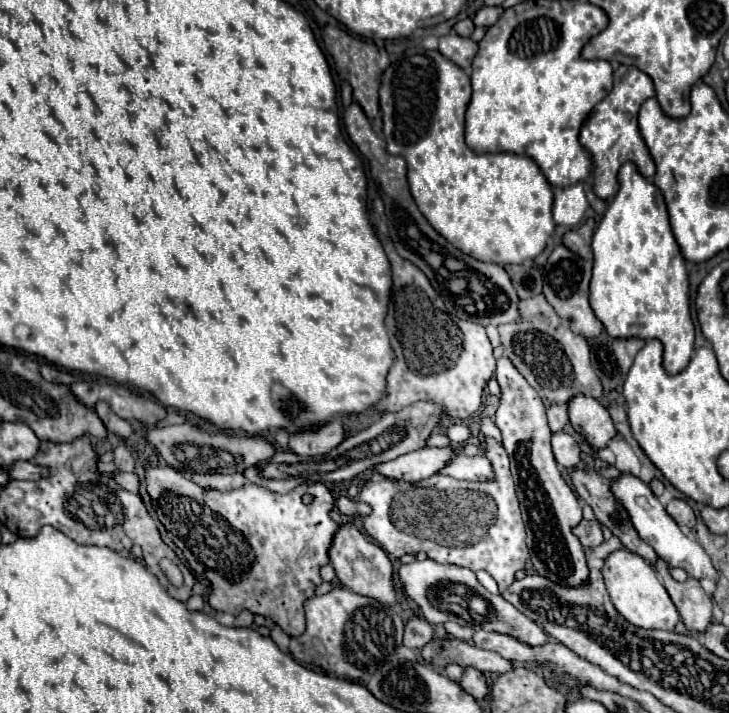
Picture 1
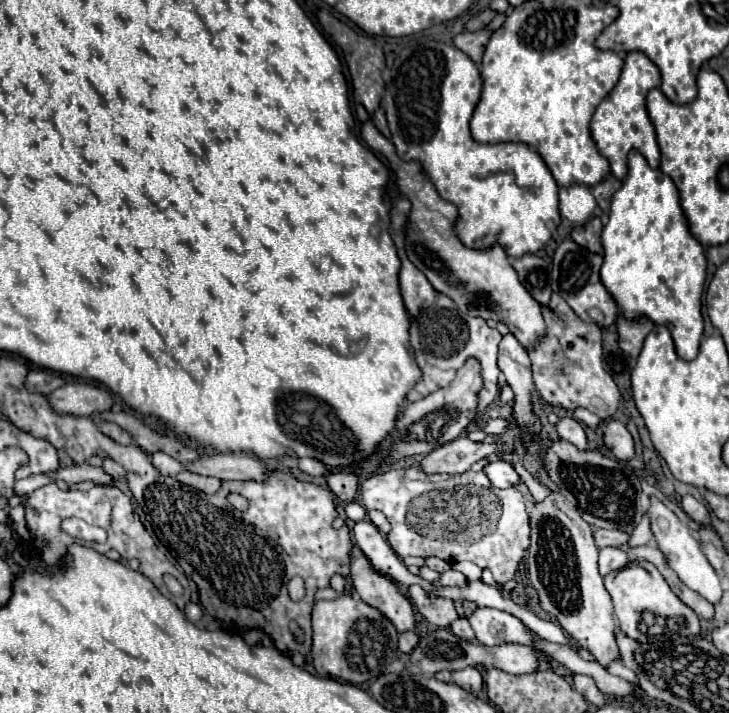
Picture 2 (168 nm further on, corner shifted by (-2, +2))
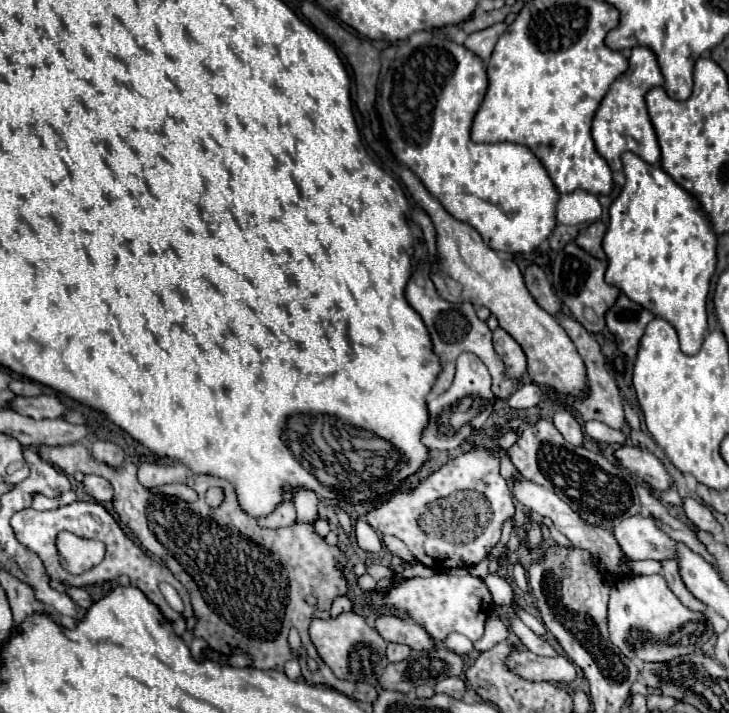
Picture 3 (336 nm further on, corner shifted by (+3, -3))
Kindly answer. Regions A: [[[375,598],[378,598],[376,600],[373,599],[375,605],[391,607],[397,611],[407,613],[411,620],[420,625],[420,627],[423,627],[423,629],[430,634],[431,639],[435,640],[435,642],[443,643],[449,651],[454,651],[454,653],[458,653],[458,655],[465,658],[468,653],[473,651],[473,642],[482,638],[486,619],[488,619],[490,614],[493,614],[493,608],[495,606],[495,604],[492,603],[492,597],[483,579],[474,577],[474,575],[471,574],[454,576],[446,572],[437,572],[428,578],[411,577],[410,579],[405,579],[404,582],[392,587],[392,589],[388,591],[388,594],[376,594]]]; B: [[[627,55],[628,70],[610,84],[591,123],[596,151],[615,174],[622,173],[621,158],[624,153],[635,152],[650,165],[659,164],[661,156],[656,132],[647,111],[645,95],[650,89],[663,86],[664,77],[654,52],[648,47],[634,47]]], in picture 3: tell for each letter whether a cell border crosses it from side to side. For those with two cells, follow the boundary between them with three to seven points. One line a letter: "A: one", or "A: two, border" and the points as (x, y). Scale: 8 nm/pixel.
A: two, border (443, 642), (451, 632), (460, 632), (472, 642)
B: one

